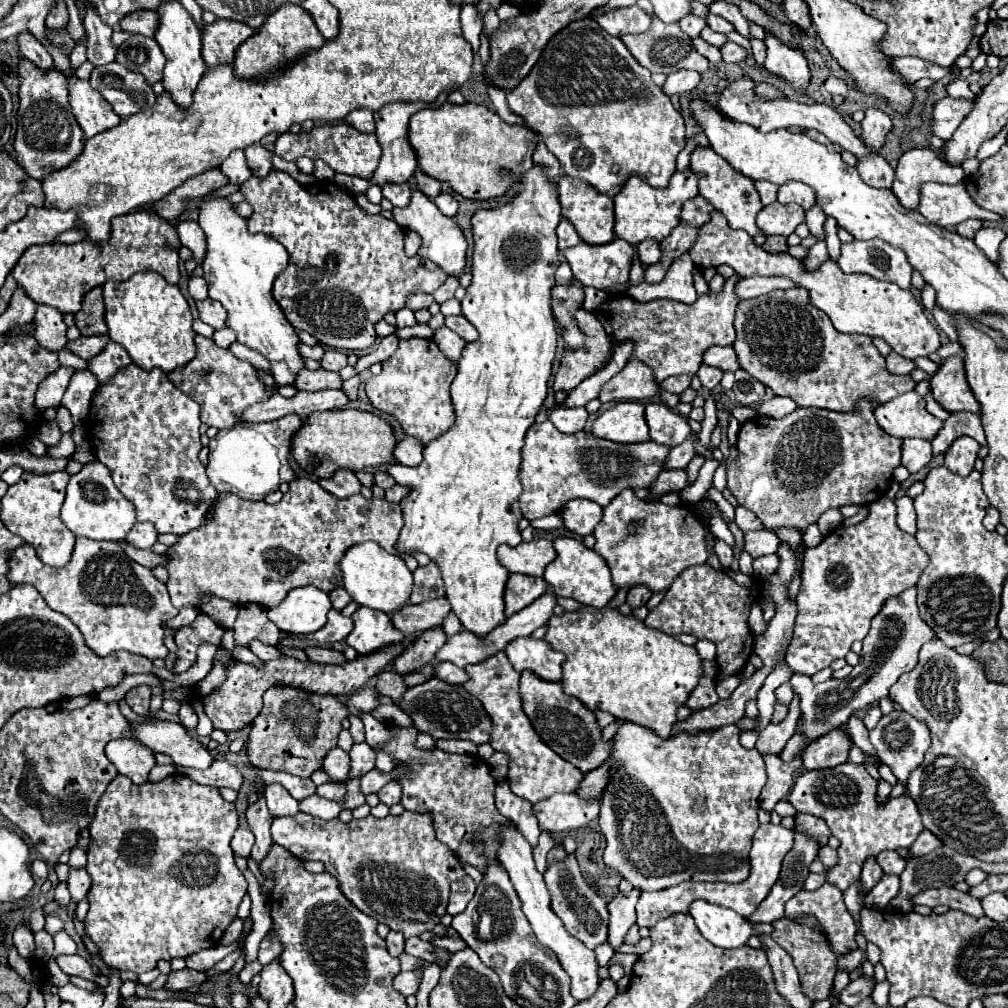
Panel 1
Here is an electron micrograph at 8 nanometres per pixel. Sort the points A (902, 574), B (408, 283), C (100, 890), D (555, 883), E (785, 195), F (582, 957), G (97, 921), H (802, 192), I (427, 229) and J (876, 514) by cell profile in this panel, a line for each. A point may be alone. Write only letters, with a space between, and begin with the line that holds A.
A J
B
C G
D
E H
F
I

